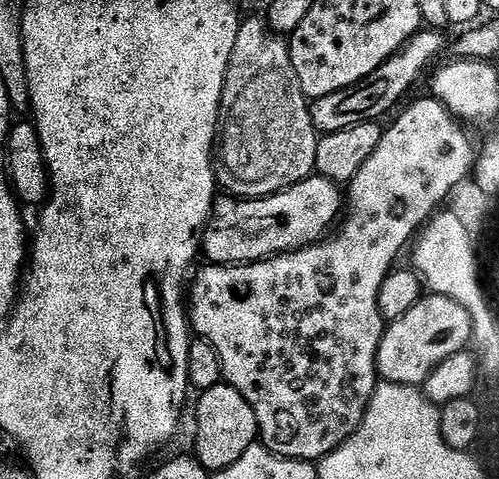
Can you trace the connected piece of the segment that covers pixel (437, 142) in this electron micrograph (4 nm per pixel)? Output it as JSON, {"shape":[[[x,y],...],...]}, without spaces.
{"shape":[[[428,100],[417,101],[410,109],[402,108],[396,114],[397,122],[390,129],[386,128],[382,132],[379,147],[375,147],[371,159],[367,159],[367,163],[363,163],[355,179],[348,182],[347,212],[332,236],[318,241],[315,245],[308,245],[306,249],[294,249],[291,253],[270,257],[268,261],[255,261],[248,265],[206,264],[204,266],[206,269],[196,270],[188,286],[187,312],[192,332],[200,340],[211,343],[211,347],[215,347],[221,360],[224,380],[231,387],[235,387],[235,391],[239,391],[239,395],[243,395],[243,399],[247,399],[247,403],[251,403],[255,411],[260,444],[277,454],[278,457],[287,457],[290,461],[320,462],[321,458],[335,451],[360,427],[379,384],[377,352],[387,328],[386,319],[379,311],[379,291],[385,280],[389,278],[389,274],[394,272],[398,264],[396,263],[397,256],[404,251],[405,244],[409,245],[418,236],[419,230],[434,216],[435,211],[440,210],[450,200],[452,189],[468,178],[474,168],[475,145],[473,149],[472,139],[464,133],[466,130],[462,128],[457,118],[450,115],[449,110],[440,101]]]}

